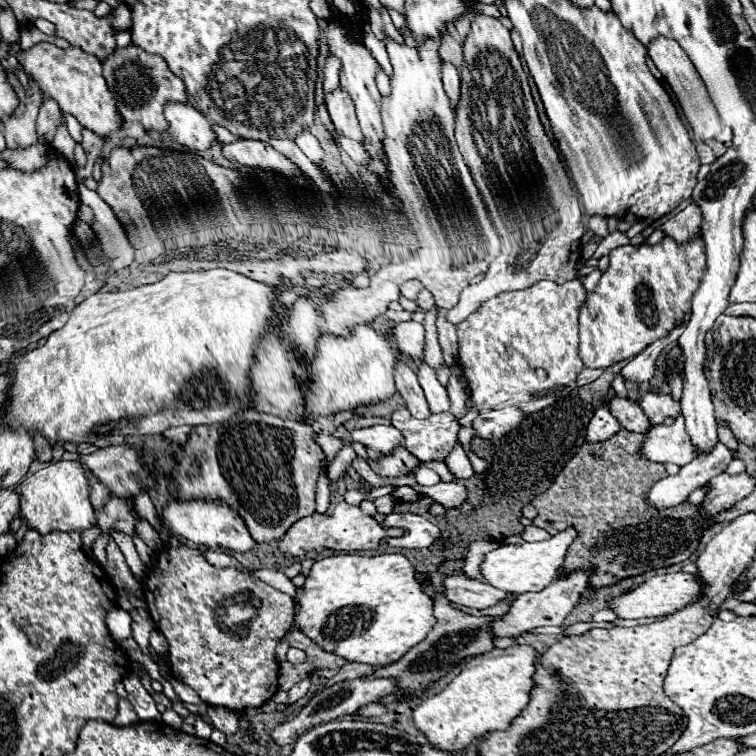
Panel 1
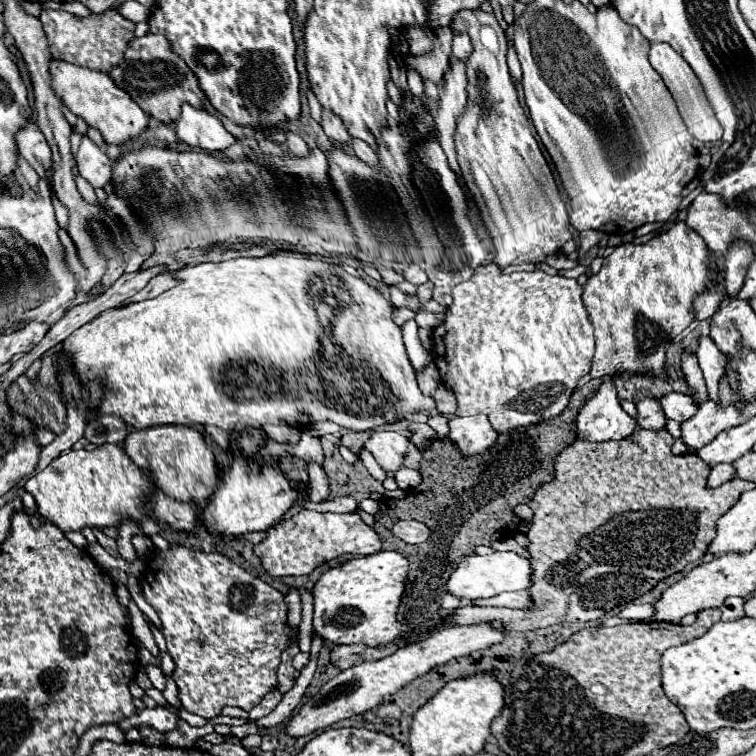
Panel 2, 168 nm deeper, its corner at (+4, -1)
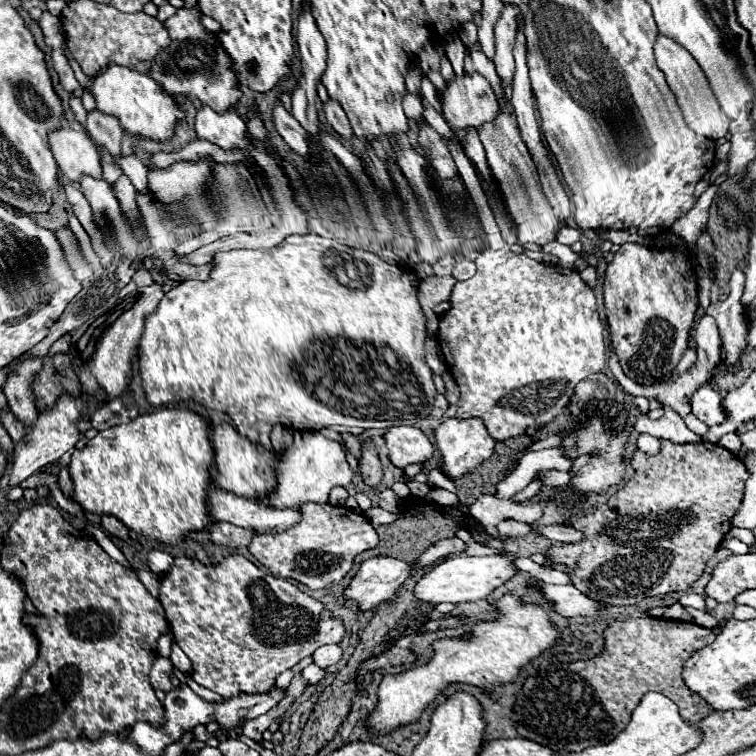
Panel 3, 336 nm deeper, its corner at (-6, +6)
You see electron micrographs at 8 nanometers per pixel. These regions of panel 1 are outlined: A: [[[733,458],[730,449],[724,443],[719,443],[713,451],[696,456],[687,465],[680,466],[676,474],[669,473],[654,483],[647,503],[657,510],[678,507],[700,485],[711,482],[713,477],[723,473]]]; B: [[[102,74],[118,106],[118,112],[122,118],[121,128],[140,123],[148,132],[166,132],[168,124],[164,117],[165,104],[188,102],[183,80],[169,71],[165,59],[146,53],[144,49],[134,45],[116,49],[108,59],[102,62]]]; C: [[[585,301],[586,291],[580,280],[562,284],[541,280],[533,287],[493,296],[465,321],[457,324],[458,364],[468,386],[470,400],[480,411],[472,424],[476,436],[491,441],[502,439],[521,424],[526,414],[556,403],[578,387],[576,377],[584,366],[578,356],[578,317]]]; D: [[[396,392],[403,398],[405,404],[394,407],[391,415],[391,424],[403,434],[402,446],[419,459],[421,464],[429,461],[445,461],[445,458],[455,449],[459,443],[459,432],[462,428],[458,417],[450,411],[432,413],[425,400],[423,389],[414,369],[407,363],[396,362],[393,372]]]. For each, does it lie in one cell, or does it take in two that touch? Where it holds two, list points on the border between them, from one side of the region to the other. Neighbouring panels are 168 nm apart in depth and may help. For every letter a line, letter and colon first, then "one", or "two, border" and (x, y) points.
A: one
B: one
C: two, border (479, 410), (516, 405), (526, 413)
D: two, border (404, 405), (416, 418), (424, 418), (432, 414)

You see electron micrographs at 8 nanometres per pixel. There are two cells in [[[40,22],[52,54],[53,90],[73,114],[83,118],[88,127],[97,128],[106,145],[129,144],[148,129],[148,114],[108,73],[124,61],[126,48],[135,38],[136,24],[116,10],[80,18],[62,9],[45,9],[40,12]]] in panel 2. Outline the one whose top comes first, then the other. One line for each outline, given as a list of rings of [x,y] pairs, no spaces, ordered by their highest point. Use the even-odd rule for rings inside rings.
[[[42,10],[40,22],[45,32],[52,59],[79,66],[86,66],[99,72],[110,72],[124,61],[124,55],[129,43],[135,38],[136,24],[111,10],[103,14],[91,14],[87,17],[75,16],[65,10]]]
[[[51,59],[50,74],[53,90],[62,103],[77,117],[83,118],[88,127],[97,128],[106,145],[129,144],[129,141],[139,137],[145,129],[148,129],[150,120],[148,114],[128,92],[122,90],[118,83],[114,83],[109,73]]]

